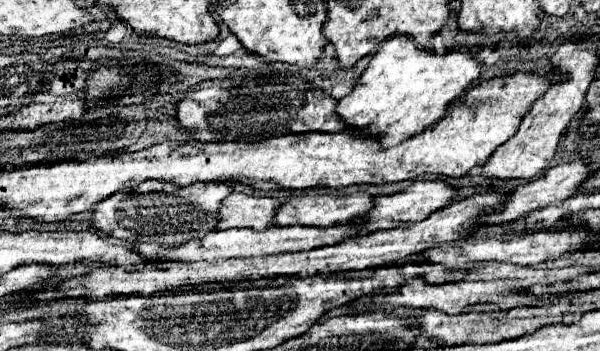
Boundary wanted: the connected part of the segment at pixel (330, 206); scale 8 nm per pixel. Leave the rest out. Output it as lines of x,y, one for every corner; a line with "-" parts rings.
351,193
345,197
333,195
305,195
283,201
277,209
279,227
303,225
303,227
333,227
351,221
353,217
367,213
373,207
373,199
367,193

